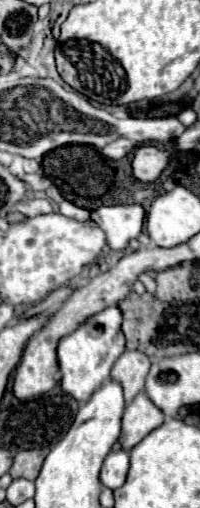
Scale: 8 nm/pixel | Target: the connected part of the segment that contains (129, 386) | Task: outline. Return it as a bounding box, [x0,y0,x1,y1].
[111,351,149,403]

